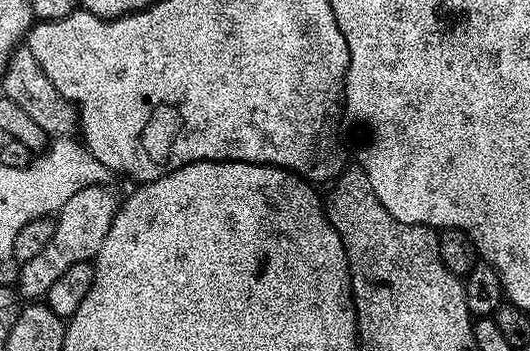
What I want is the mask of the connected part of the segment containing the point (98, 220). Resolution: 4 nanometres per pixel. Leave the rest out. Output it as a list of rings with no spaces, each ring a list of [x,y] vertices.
[[[93,185],[84,187],[84,191],[76,191],[76,195],[72,195],[72,199],[68,199],[68,203],[64,203],[64,207],[56,214],[52,243],[48,243],[48,247],[44,247],[44,251],[36,255],[36,259],[21,262],[22,274],[18,277],[18,285],[16,284],[17,292],[26,299],[45,298],[52,283],[56,283],[56,279],[60,279],[60,275],[64,275],[68,267],[76,267],[76,263],[85,261],[93,262],[100,251],[100,243],[104,243],[104,235],[108,235],[108,227],[112,227],[112,219],[118,214],[119,204],[119,198],[114,198],[113,191],[106,185]]]

